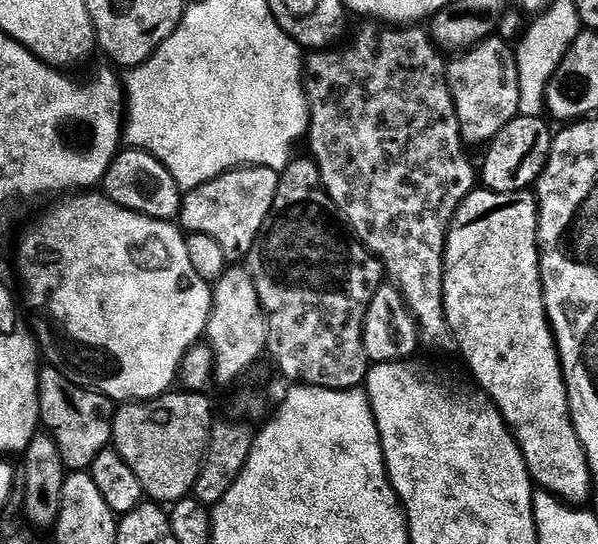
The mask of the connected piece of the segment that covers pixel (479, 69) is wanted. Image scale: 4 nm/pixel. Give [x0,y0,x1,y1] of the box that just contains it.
[451,38,522,145]

